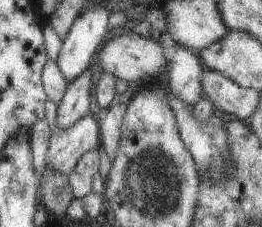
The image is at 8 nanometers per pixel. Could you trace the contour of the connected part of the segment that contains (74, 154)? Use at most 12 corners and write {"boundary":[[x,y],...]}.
{"boundary":[[95,111],[51,135],[45,166],[68,175],[98,147]]}

